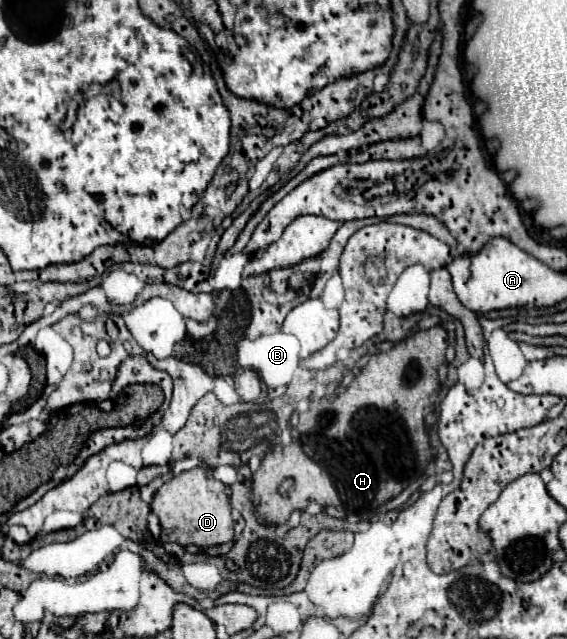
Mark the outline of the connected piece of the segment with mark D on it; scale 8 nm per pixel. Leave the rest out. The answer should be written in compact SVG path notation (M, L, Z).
M207 465L183 471L165 481L153 497L151 511L159 517L165 539L179 545L193 543L197 547L209 547L233 541L233 519L229 499L225 497L225 485L213 477L213 469Z

